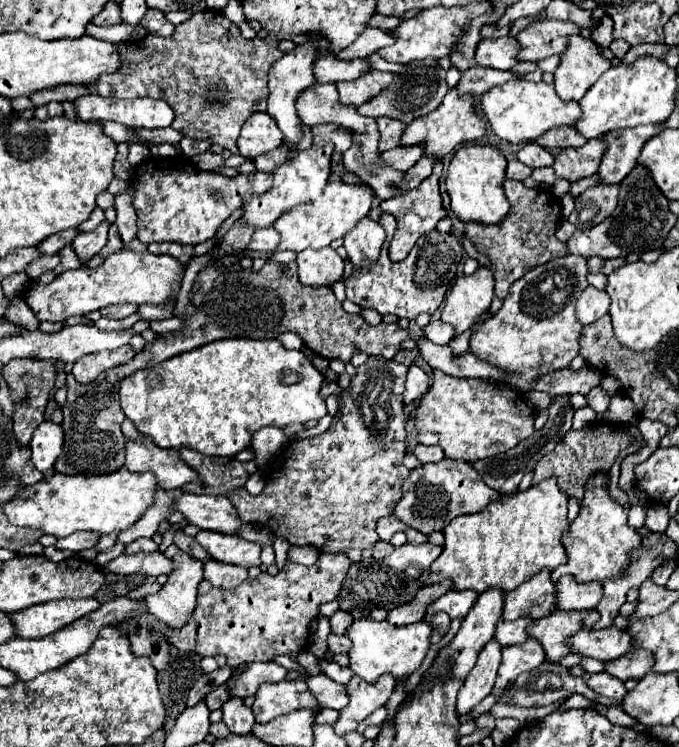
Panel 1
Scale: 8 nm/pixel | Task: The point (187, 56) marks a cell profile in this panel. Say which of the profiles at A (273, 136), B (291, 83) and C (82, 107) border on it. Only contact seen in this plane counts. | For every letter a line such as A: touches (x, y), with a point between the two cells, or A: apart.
A: touches (241, 127)
B: touches (267, 81)
C: touches (139, 98)

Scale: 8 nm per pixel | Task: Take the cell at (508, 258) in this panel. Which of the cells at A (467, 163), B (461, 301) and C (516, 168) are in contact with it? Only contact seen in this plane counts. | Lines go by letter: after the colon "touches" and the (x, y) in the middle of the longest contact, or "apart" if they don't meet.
A: touches (503, 217)
B: touches (493, 280)
C: touches (514, 179)

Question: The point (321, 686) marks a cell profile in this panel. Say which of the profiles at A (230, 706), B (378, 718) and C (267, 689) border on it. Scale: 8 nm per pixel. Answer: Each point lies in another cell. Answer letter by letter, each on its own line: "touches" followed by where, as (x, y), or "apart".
A: apart
B: apart
C: touches (311, 693)

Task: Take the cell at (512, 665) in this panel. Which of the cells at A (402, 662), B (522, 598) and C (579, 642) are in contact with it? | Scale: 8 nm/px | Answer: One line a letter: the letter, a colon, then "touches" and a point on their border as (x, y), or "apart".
A: apart
B: apart
C: apart

